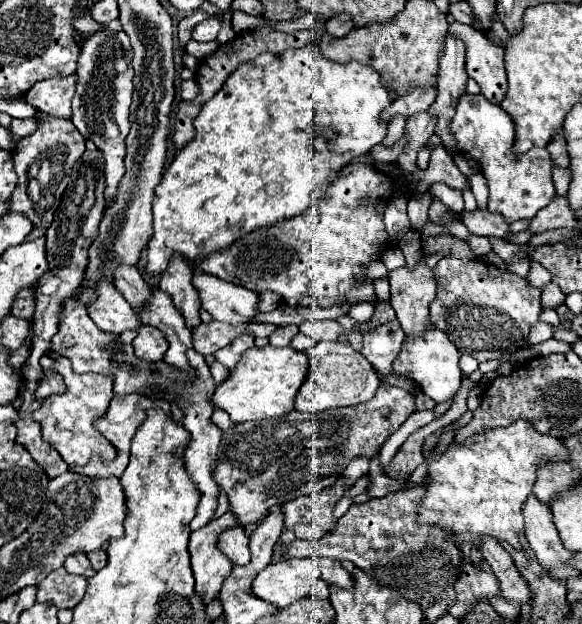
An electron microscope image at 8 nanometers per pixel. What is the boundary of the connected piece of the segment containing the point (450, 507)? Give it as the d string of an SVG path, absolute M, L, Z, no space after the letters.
M514 421L508 427L494 427L468 437L464 443L450 443L442 455L426 453L428 483L418 503L418 523L436 525L454 535L460 551L480 563L480 537L490 535L498 541L520 549L518 535L524 533L522 503L530 495L536 481L536 465L540 459L566 459L566 447L560 439L538 433L530 421Z

